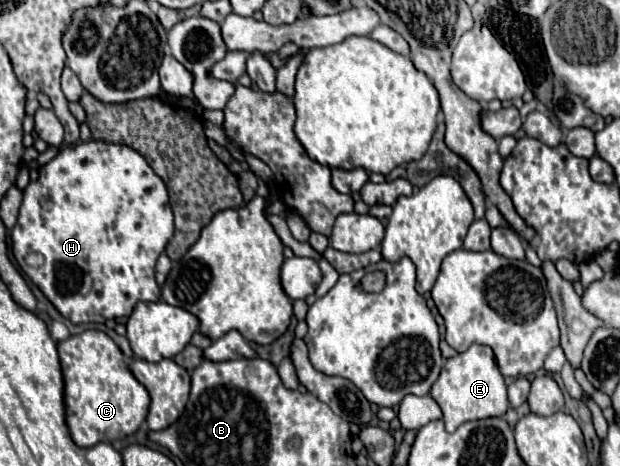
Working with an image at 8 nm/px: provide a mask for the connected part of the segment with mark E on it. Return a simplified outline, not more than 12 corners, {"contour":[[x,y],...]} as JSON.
{"contour":[[490,346],[448,358],[430,396],[448,432],[502,416],[506,384]]}

